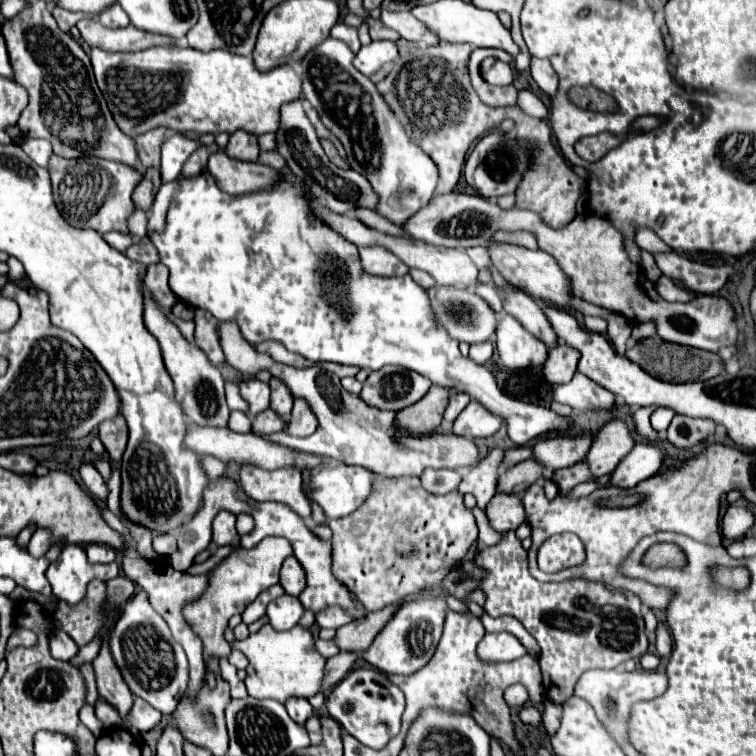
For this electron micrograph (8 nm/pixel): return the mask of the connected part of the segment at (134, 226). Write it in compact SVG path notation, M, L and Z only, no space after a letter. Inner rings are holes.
M134 209L132 215L128 217L128 231L134 239L142 239L146 235L146 223L148 223L148 217L142 209Z

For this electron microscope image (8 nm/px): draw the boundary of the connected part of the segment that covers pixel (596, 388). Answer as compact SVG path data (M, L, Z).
M576 373L572 381L554 387L554 401L570 405L574 411L610 409L614 407L614 395L604 387L590 383L582 373Z

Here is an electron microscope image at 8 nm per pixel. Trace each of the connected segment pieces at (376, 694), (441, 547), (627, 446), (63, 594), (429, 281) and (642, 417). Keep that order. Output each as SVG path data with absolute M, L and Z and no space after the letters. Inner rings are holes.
M354 669L328 695L326 709L352 737L366 747L384 747L400 733L404 713L404 693L378 669Z
M378 477L378 479L380 479L380 491L378 491L374 497L370 497L368 503L364 503L364 505L362 505L360 509L356 509L352 515L346 515L346 517L332 519L332 521L330 521L330 529L332 529L332 533L334 533L334 537L332 537L332 573L334 573L334 577L336 577L340 583L344 583L344 585L348 587L348 591L352 591L352 593L356 595L356 599L364 605L364 609L366 609L368 613L370 613L370 611L378 611L378 609L382 609L384 605L390 605L390 603L394 603L394 601L398 601L398 599L402 599L402 597L406 597L406 595L418 593L420 589L424 589L424 587L428 587L428 585L440 583L440 581L448 575L450 567L452 567L454 563L462 561L462 559L466 557L470 545L478 539L478 527L476 527L476 523L474 523L472 511L466 509L466 505L464 505L464 495L462 495L460 491L452 491L452 493L448 493L448 495L432 495L432 493L424 491L424 487L422 487L422 483L420 483L418 477L398 477L398 479Z
M612 419L608 421L596 435L586 459L590 463L590 471L596 477L602 475L610 475L620 459L624 459L624 455L628 455L628 451L632 451L634 447L634 437L630 427L622 421L622 419Z
M68 545L64 547L62 555L52 563L52 593L56 599L66 601L68 605L80 603L84 599L88 583L92 579L108 581L120 575L118 563L96 565L90 563L86 557L84 547Z
M410 269L410 275L412 275L412 279L414 279L420 287L424 287L424 289L430 289L430 287L436 285L436 281L434 281L428 273L424 273L424 271L420 271L420 269Z
M640 407L634 411L634 421L636 421L636 429L650 441L658 439L658 433L650 427L650 415L652 415L654 407Z

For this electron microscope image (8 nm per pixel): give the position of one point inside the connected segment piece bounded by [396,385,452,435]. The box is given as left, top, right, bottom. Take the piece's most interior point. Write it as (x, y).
(423, 417)

